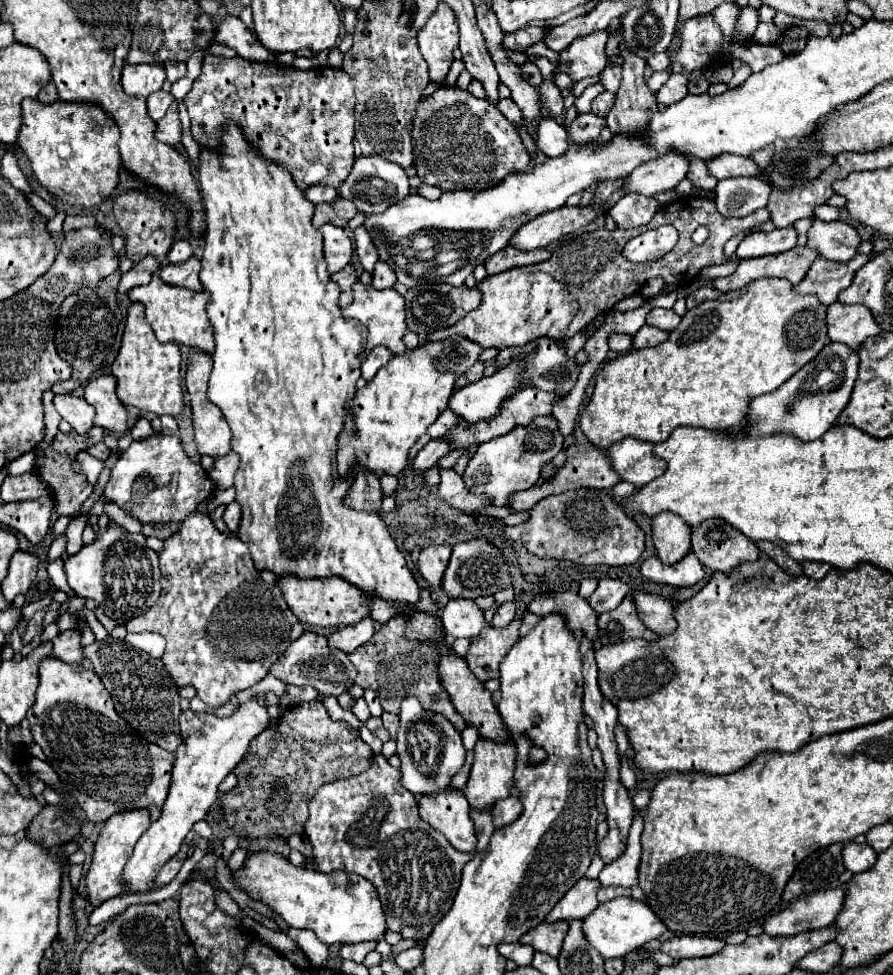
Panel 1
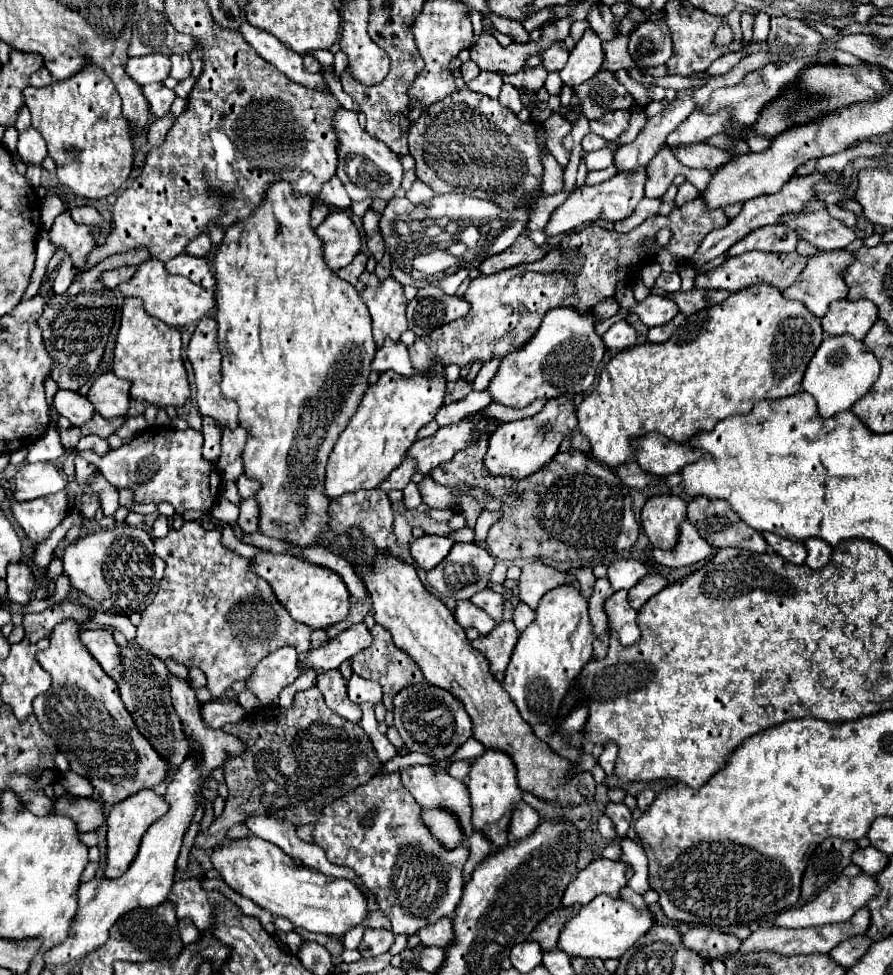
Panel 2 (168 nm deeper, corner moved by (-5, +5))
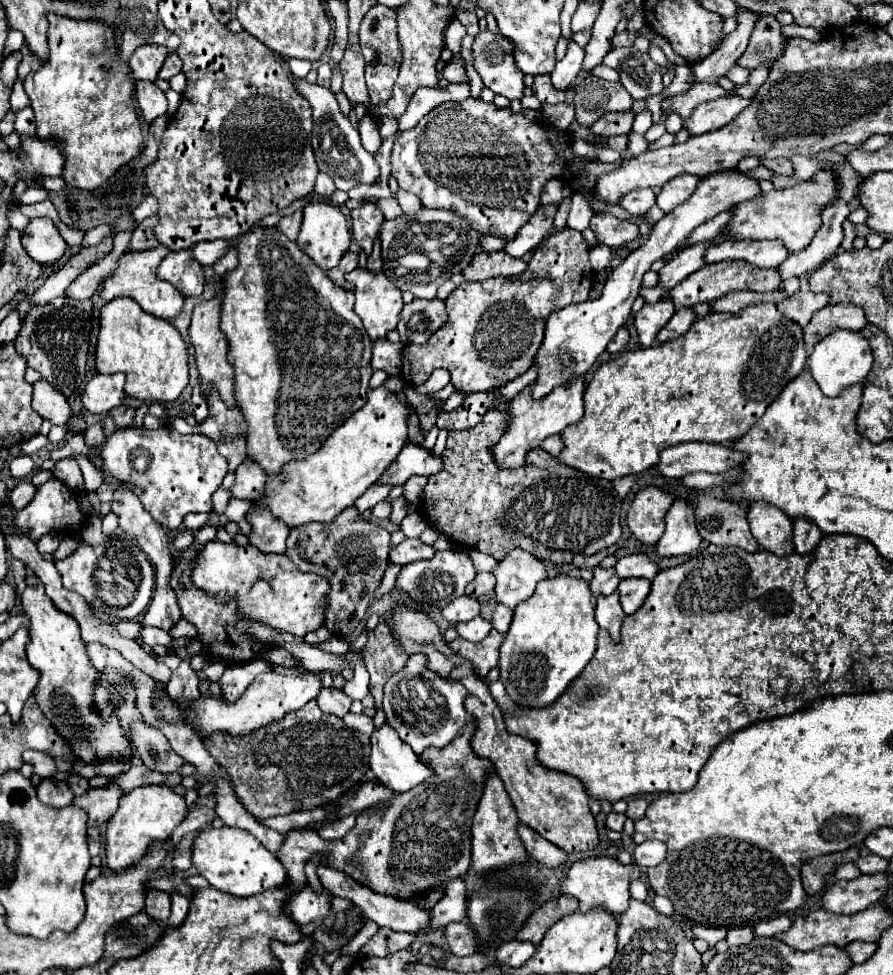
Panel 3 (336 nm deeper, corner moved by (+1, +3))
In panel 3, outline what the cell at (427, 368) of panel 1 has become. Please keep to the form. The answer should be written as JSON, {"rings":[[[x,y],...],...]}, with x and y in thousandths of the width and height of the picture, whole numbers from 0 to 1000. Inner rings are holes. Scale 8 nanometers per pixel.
{"rings":[[[414,398],[405,421],[396,423],[387,435],[376,439],[374,447],[370,447],[370,451],[365,451],[365,455],[361,455],[352,468],[320,476],[320,484],[316,484],[311,492],[298,494],[296,511],[287,517],[307,523],[307,529],[311,529],[325,542],[345,535],[374,533],[428,488],[437,474],[443,472],[457,451],[457,427],[461,423],[461,414],[446,410],[446,406],[434,398]]]}

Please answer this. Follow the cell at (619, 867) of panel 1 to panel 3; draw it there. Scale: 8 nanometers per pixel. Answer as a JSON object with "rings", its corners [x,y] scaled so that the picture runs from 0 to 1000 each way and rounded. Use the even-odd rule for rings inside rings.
{"rings":[[[710,903],[705,907],[705,917],[708,917],[710,923],[719,923],[721,925],[726,921],[726,909],[719,903]]]}

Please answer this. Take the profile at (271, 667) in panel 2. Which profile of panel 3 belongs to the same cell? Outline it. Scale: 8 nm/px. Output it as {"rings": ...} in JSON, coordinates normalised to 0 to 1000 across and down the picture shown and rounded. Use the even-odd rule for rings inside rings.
{"rings":[[[289,675],[289,677],[280,677],[275,681],[262,681],[255,683],[251,693],[246,695],[246,704],[251,710],[251,718],[253,720],[264,720],[273,708],[284,699],[287,693],[302,689],[305,687],[305,679],[298,675]]]}

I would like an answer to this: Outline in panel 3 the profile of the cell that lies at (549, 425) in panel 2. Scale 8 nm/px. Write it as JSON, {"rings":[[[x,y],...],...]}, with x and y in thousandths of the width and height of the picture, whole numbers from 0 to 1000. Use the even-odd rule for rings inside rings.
{"rings":[[[654,388],[643,390],[643,394],[638,394],[638,398],[620,398],[620,402],[616,402],[616,406],[611,406],[611,410],[594,410],[594,396],[587,398],[578,408],[573,408],[569,412],[569,418],[567,418],[569,439],[562,445],[562,449],[558,451],[558,455],[553,455],[549,459],[553,476],[558,476],[558,480],[587,478],[589,466],[596,459],[602,459],[611,447],[629,443],[634,437],[645,435],[652,429],[652,418],[654,418],[652,404],[654,404]]]}

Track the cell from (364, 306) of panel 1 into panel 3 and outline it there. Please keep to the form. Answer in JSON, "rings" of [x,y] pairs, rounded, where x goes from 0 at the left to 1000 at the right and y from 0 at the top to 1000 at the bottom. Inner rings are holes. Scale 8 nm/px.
{"rings":[[[399,275],[396,279],[387,281],[387,287],[394,289],[399,293],[399,322],[405,326],[408,330],[408,336],[414,345],[417,351],[426,349],[426,347],[432,347],[434,341],[443,338],[443,332],[446,332],[446,322],[450,318],[450,299],[426,279],[426,281],[417,281],[414,277],[410,275]]]}

